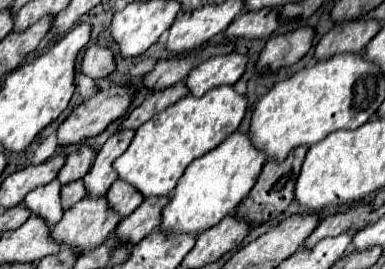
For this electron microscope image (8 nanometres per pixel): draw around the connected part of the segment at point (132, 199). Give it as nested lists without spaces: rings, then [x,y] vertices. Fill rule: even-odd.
[[[118,179],[108,189],[106,199],[112,205],[112,209],[120,213],[120,217],[128,217],[134,209],[140,207],[140,203],[144,201],[144,195],[140,195],[140,191],[136,191],[134,187],[128,187],[128,183]]]

